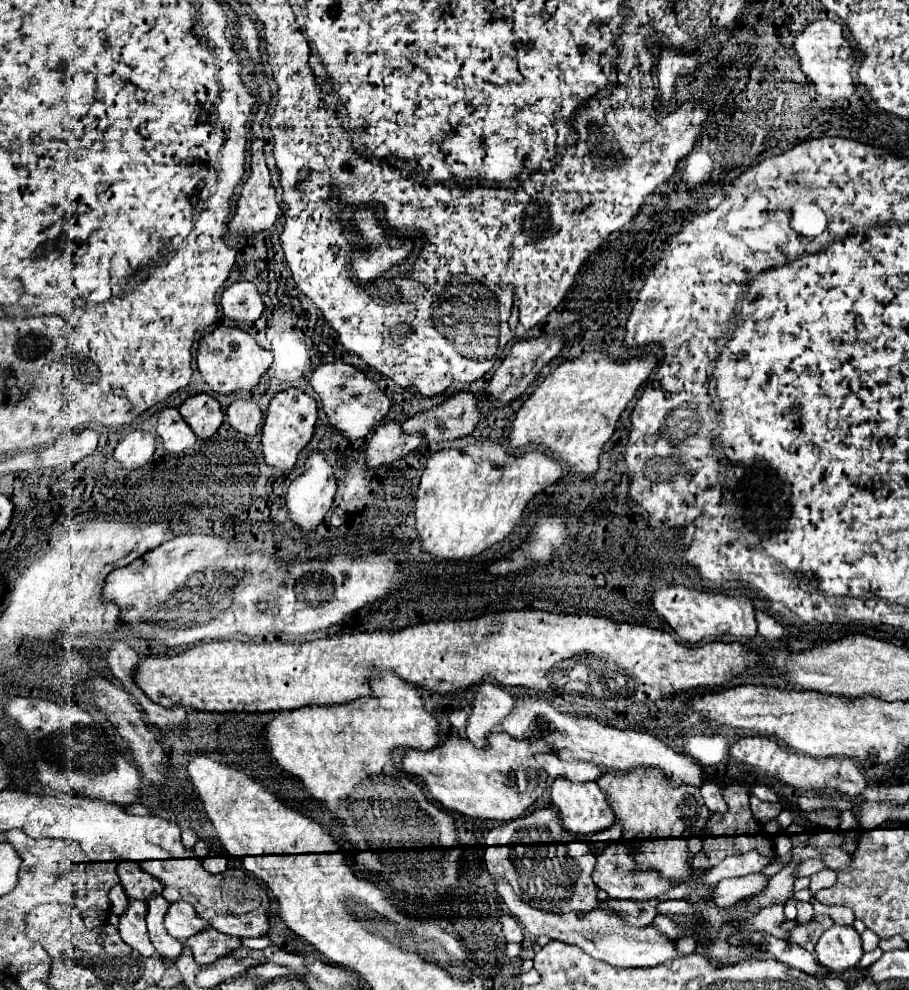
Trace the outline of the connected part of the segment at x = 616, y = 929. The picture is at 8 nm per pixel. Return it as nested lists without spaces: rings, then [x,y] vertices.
[[[497,881],[495,887],[497,887],[499,897],[507,905],[507,909],[517,917],[517,921],[531,935],[537,935],[537,937],[547,935],[551,939],[577,945],[583,951],[587,951],[589,955],[593,955],[595,959],[601,959],[601,961],[607,961],[607,963],[619,965],[619,967],[653,967],[653,965],[659,965],[663,961],[681,957],[681,953],[675,949],[675,945],[667,937],[659,935],[655,927],[639,927],[639,929],[629,927],[623,919],[619,919],[603,909],[593,909],[583,919],[575,917],[575,913],[565,913],[565,915],[543,913],[543,911],[537,911],[529,905],[523,905],[523,901],[519,901],[515,891],[505,881]]]

